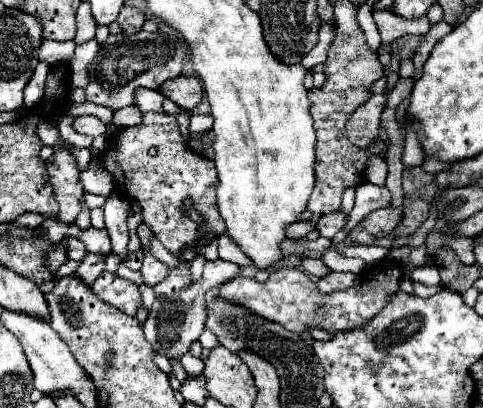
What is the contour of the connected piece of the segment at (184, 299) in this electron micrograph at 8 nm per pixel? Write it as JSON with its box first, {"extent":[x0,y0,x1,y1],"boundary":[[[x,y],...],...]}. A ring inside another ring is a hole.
{"extent":[143,260,239,360],"boundary":[[[213,260],[213,262],[205,262],[205,268],[203,268],[203,278],[189,286],[189,288],[183,288],[175,294],[171,294],[169,298],[157,298],[151,306],[151,312],[149,312],[149,318],[145,320],[143,324],[143,330],[145,330],[145,338],[147,342],[153,346],[153,350],[157,354],[163,354],[167,356],[169,360],[179,360],[183,354],[189,352],[189,346],[193,342],[199,340],[201,332],[203,332],[203,322],[205,322],[205,294],[211,290],[211,288],[219,288],[223,286],[227,280],[239,276],[239,266],[237,264],[231,264],[231,262],[225,262],[225,260]]]}

